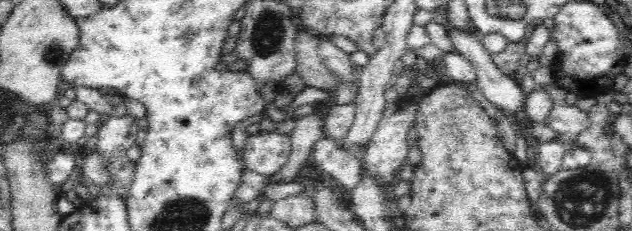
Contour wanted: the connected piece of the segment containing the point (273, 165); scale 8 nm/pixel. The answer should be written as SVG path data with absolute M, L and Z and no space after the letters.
M276 129L273 132L259 132L256 137L248 137L241 152L244 169L272 176L288 161L291 137L281 135Z

